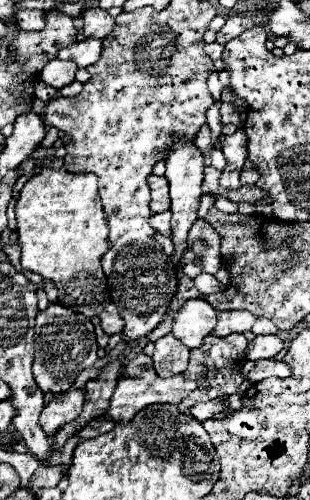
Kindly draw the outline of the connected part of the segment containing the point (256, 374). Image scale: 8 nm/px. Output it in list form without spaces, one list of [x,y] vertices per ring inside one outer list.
[[[261,359],[257,361],[255,369],[249,373],[251,383],[259,383],[267,377],[289,377],[291,367],[285,361],[275,361],[275,359]]]

